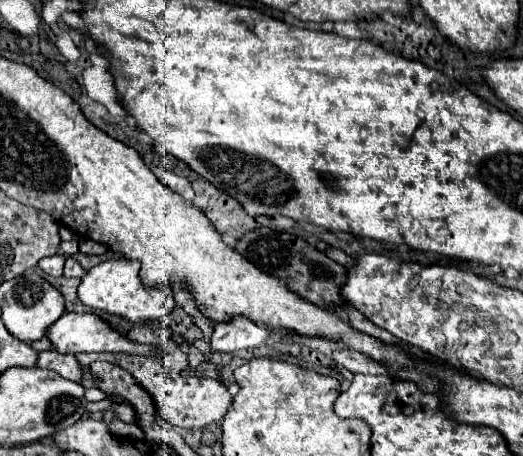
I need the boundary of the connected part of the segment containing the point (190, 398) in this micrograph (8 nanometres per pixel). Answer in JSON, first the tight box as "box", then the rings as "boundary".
{"box":[74,326,232,428],"boundary":[[[136,326],[128,332],[130,340],[144,340],[146,344],[158,344],[162,348],[160,358],[142,358],[124,353],[86,353],[74,354],[82,366],[89,366],[95,361],[106,361],[118,364],[120,368],[128,370],[136,384],[140,384],[158,406],[158,412],[170,426],[180,428],[204,428],[208,424],[220,422],[232,404],[232,396],[228,388],[218,378],[188,378],[184,370],[188,368],[188,356],[182,352],[180,344],[174,340],[170,328],[150,328],[150,326]]]}

